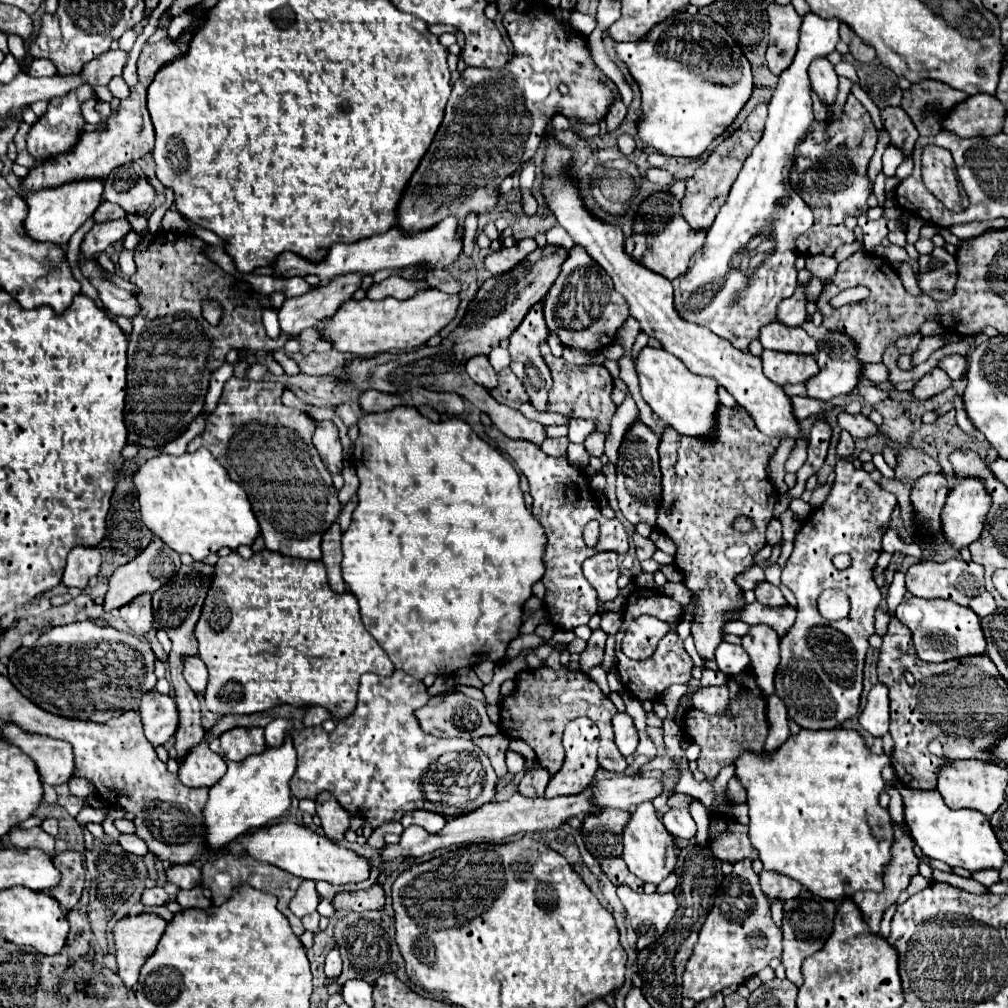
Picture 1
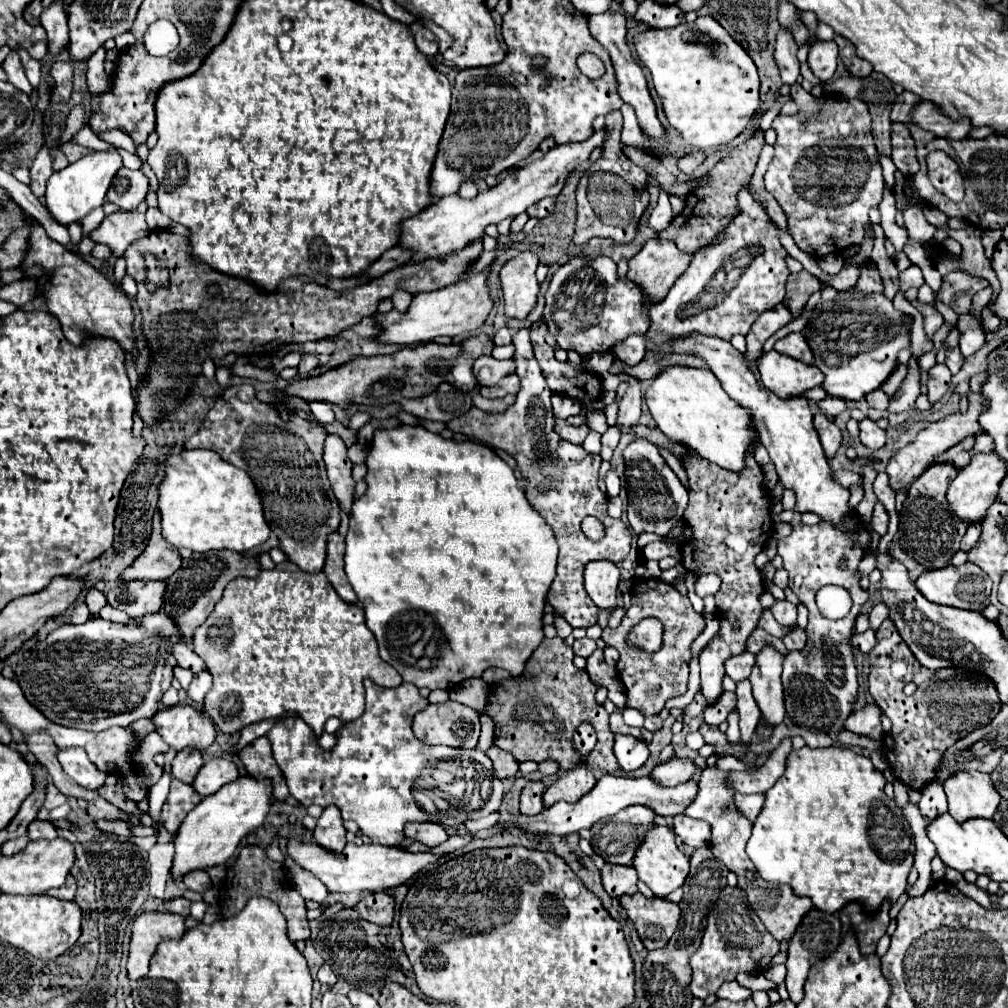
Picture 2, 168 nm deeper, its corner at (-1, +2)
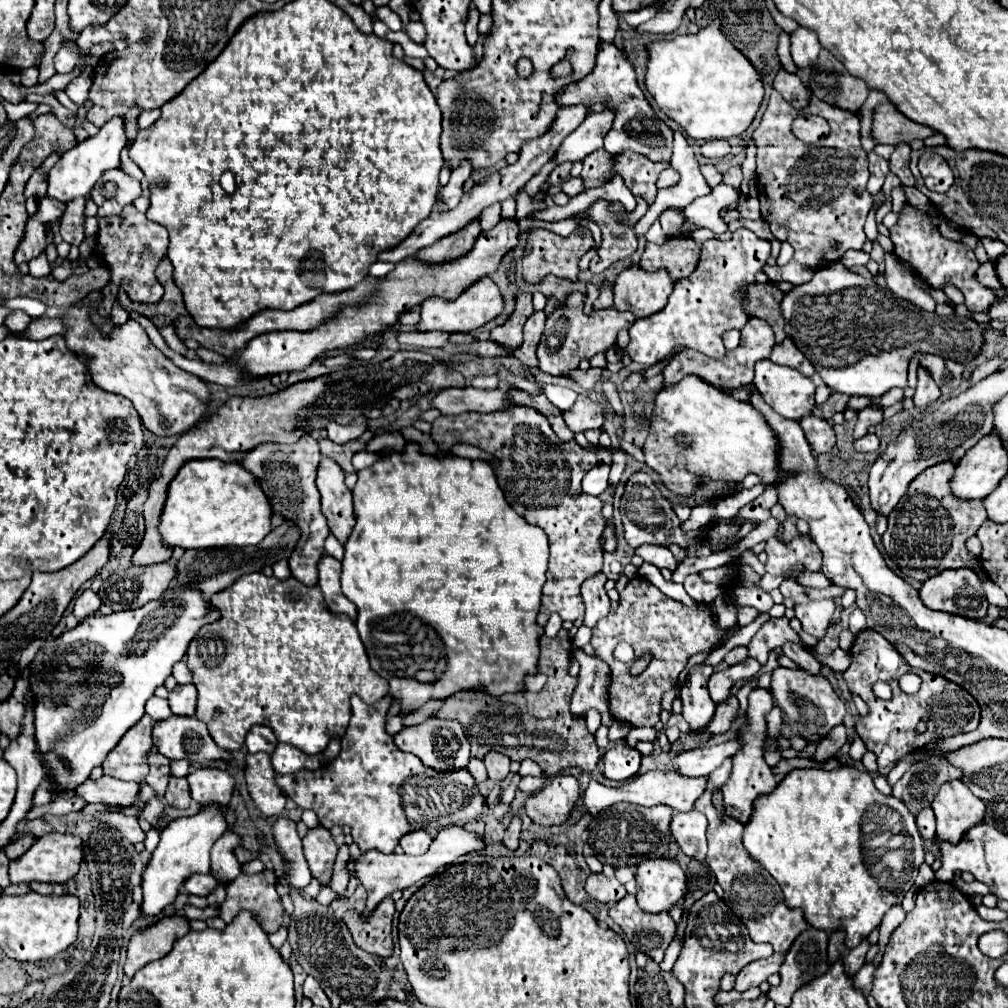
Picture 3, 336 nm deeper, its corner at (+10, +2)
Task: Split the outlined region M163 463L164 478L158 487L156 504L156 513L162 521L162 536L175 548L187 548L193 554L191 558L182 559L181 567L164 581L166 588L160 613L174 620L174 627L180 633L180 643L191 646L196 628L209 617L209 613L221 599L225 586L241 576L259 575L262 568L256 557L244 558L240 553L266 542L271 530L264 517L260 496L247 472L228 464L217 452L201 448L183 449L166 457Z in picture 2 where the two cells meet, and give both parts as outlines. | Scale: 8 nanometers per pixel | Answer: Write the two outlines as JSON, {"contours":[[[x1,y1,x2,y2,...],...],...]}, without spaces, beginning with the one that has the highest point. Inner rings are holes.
{"contours":[[[193,449,170,455,163,460,164,478,158,487,156,513,162,521,162,536,175,548,187,548,193,553,228,549,239,553,263,544,271,532,264,517,260,496,245,470,221,459,217,452]],[[222,549,193,553,191,558,182,559,181,567,164,581,166,588,160,613,174,620,174,627,180,633,180,643,191,646,196,628,209,617,225,586,241,576,255,577,261,570,256,557,244,558,237,551]]]}

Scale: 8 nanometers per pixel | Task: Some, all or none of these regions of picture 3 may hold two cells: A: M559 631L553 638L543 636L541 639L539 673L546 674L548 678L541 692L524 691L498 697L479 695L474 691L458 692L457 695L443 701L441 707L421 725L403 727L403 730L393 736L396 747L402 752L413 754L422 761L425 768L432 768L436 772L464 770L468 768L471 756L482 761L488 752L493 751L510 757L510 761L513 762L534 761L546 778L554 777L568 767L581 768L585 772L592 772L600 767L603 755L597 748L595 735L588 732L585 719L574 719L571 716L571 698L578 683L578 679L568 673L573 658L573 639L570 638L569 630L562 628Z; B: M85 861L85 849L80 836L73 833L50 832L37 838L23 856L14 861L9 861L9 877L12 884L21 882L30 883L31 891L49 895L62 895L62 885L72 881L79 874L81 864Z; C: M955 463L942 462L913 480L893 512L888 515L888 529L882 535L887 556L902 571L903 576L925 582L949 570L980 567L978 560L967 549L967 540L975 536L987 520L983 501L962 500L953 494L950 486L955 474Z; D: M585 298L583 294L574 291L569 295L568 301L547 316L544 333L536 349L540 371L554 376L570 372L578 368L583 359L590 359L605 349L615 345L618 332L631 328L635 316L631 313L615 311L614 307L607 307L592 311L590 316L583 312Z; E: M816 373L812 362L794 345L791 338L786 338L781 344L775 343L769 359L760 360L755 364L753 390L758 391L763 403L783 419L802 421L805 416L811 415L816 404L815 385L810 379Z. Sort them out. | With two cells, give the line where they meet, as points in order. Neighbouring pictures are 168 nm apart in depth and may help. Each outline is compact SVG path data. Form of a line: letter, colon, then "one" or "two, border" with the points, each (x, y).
A: two, border (431, 717), (455, 720), (461, 726), (471, 755)
B: two, border (30, 883), (32, 881), (46, 881), (61, 885)
C: one
D: one
E: two, border (768, 359), (779, 365), (793, 367), (809, 378)

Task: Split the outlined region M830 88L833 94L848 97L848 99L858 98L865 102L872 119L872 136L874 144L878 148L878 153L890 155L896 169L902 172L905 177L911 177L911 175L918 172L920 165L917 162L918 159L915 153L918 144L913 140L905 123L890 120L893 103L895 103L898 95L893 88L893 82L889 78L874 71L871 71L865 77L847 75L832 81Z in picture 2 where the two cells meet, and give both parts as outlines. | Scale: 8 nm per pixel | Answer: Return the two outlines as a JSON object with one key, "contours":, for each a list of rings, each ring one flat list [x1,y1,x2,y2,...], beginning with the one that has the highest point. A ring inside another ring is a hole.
{"contours":[[[871,71,865,77,850,75,840,77,830,84,833,94,858,98,867,104,872,119,872,136,878,153,888,154,892,151,890,114,897,94,893,82,884,74]],[[892,122,891,132,892,151,890,158,895,163,896,169,902,172,905,177,911,177,920,168,915,153,918,144,913,140,905,123]]]}

